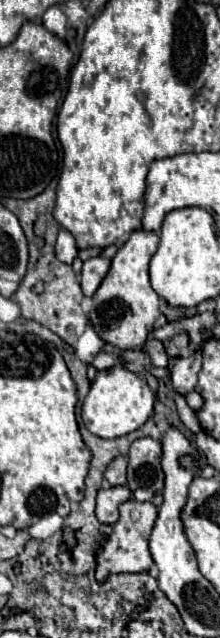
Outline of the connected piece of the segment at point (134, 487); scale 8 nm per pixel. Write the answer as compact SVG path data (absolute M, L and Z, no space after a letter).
M143 437L129 449L127 487L137 501L151 501L151 497L163 489L165 475L161 471L161 443Z

